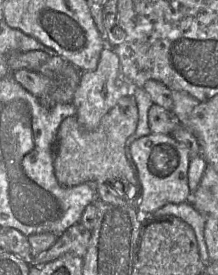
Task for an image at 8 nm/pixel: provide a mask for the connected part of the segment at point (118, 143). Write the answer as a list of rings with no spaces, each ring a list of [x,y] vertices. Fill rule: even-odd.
[[[132,95],[121,98],[93,131],[82,129],[76,115],[65,118],[57,133],[53,163],[59,184],[63,187],[73,187],[90,181],[106,183],[123,179],[137,188],[137,180],[125,156],[125,143],[134,134],[138,119],[138,107]]]

